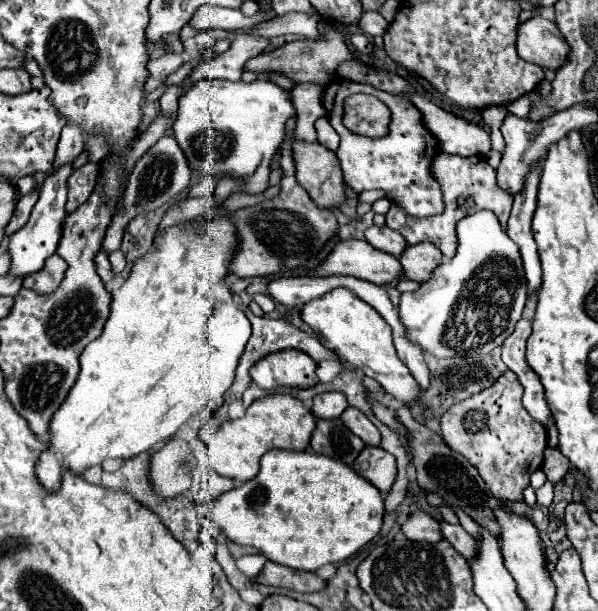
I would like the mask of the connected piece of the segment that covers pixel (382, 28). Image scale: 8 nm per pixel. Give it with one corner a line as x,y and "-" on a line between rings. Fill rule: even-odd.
367,11
362,14
359,21
361,29
371,36
383,36
388,29
389,23
379,13

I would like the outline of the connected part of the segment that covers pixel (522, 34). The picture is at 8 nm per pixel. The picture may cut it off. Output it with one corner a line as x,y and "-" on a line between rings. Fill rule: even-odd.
534,16
518,26
516,46
522,60
550,70
560,68
570,54
570,48
556,24
542,16

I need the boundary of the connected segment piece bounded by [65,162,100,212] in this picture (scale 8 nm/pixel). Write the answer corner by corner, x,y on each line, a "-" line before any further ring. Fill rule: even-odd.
84,164
82,168
78,168
67,182
67,203
66,210
74,212
82,202
88,200
88,196
92,194
94,186
96,186
96,178
98,178
98,164

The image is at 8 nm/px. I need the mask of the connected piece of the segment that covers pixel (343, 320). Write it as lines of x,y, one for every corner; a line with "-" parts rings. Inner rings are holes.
336,288
326,294
326,298
308,302
302,308
302,320
314,330
314,334
332,350
334,354
346,358
350,364
360,368
366,376
374,378
390,396
394,396
404,406
418,404
422,398
420,384
412,378
408,366
400,362
392,344
392,332
386,320
358,296
346,288

